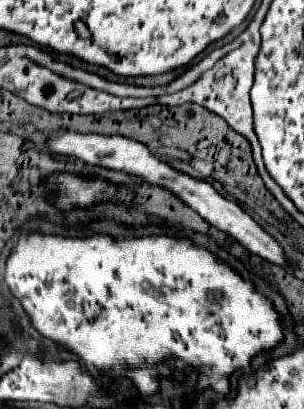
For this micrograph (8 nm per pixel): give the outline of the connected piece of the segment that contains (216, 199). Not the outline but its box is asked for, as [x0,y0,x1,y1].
[49,132,287,266]

